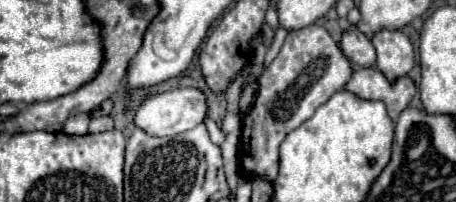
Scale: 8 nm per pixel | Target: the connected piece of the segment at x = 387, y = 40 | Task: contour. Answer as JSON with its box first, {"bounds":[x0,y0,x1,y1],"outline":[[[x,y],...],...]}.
{"bounds":[372,29,414,83],"outline":[[[384,29],[372,39],[372,45],[378,53],[376,67],[388,77],[388,81],[396,83],[414,67],[414,49],[410,39],[402,31]]]}

